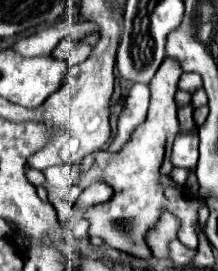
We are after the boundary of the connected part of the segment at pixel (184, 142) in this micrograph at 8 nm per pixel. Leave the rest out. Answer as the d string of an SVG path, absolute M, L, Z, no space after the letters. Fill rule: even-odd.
M178 133L172 147L172 163L174 167L196 169L198 161L198 135L196 133Z

